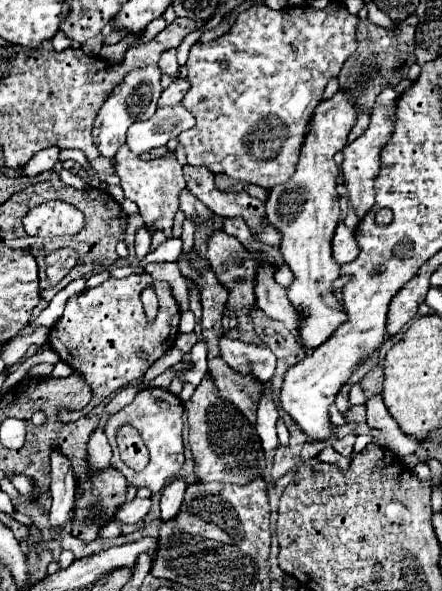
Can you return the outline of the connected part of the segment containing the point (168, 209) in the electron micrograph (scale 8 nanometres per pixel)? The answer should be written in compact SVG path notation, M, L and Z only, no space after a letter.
M123 145L115 155L115 173L121 179L121 189L125 191L125 197L137 203L145 227L149 231L163 231L165 237L171 239L173 219L179 211L179 195L185 189L185 179L175 153L169 151L165 157L143 161L139 155L131 153L127 145Z

